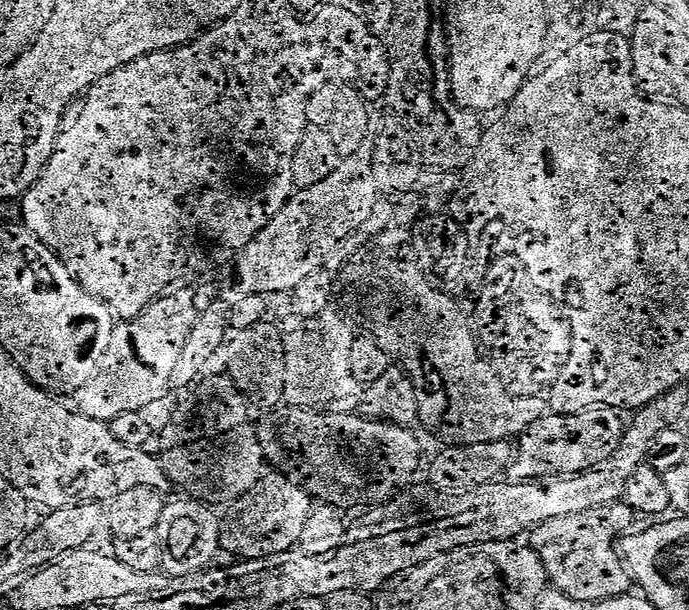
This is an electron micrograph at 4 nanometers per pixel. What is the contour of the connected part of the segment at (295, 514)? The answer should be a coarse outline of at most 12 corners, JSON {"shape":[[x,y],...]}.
{"shape":[[275,470],[227,505],[220,547],[241,561],[293,551],[313,497]]}

